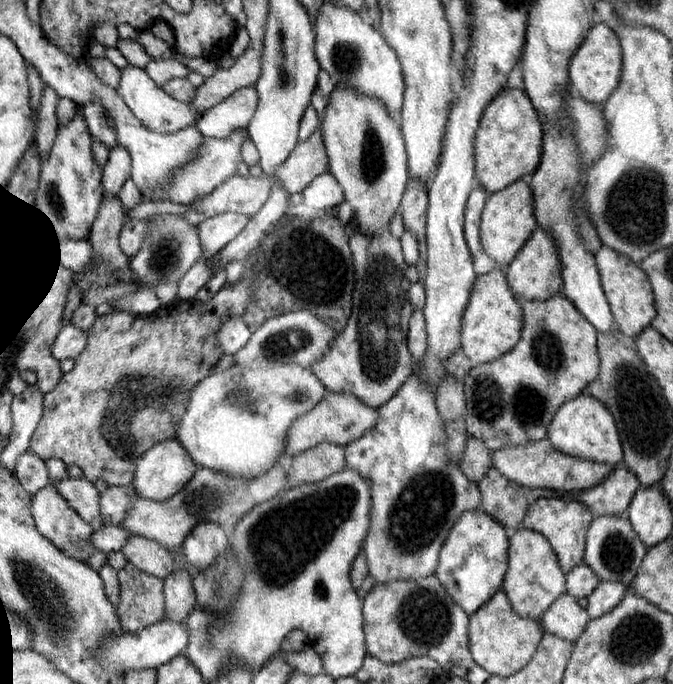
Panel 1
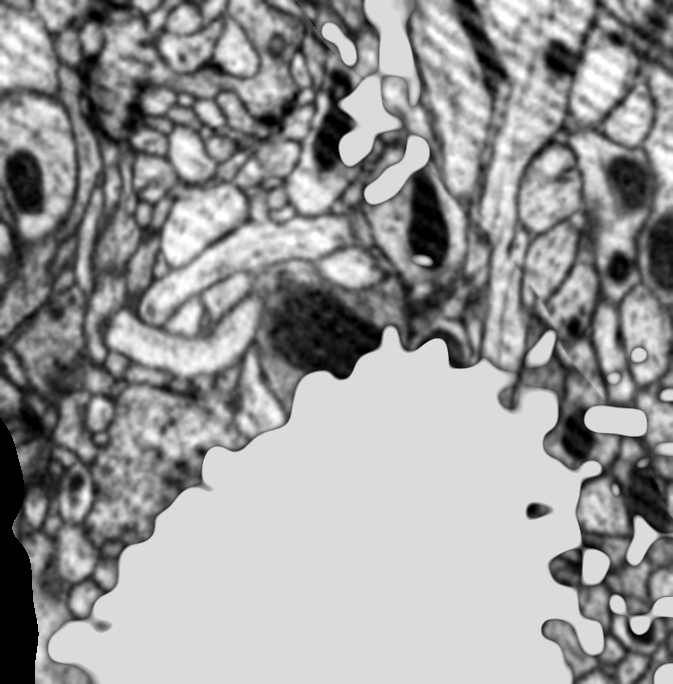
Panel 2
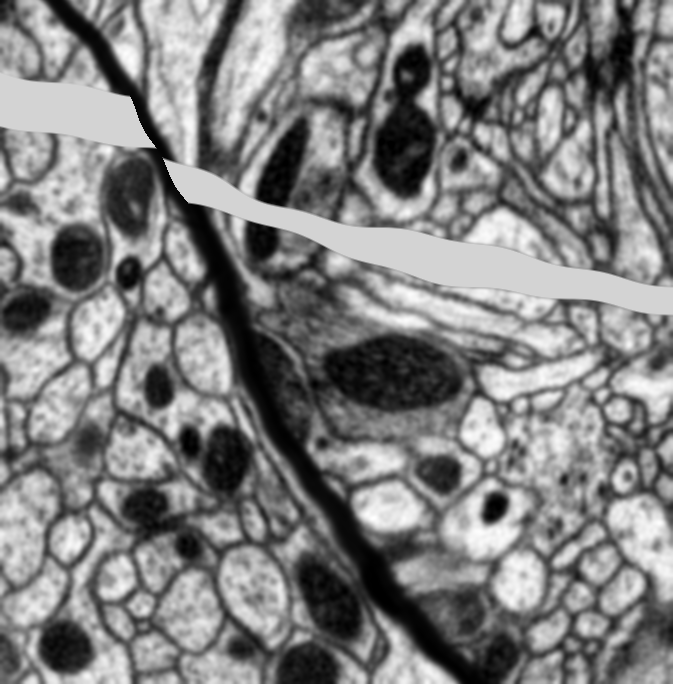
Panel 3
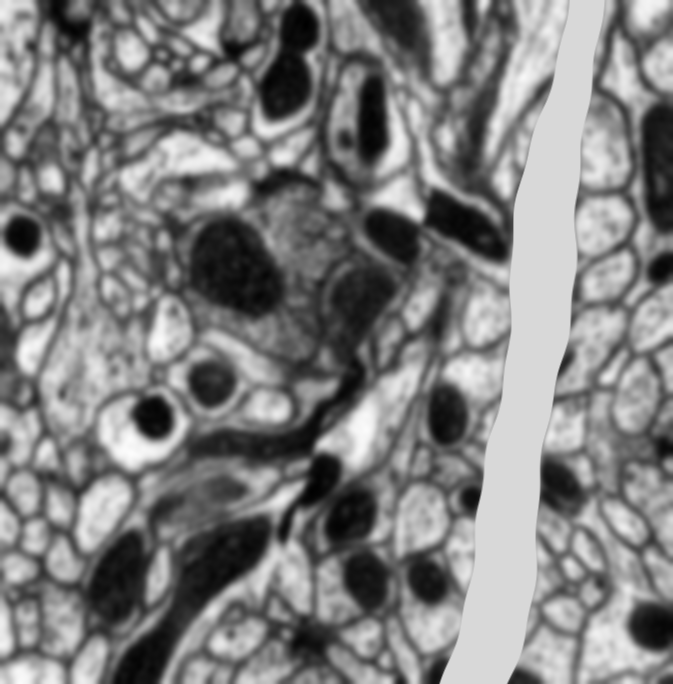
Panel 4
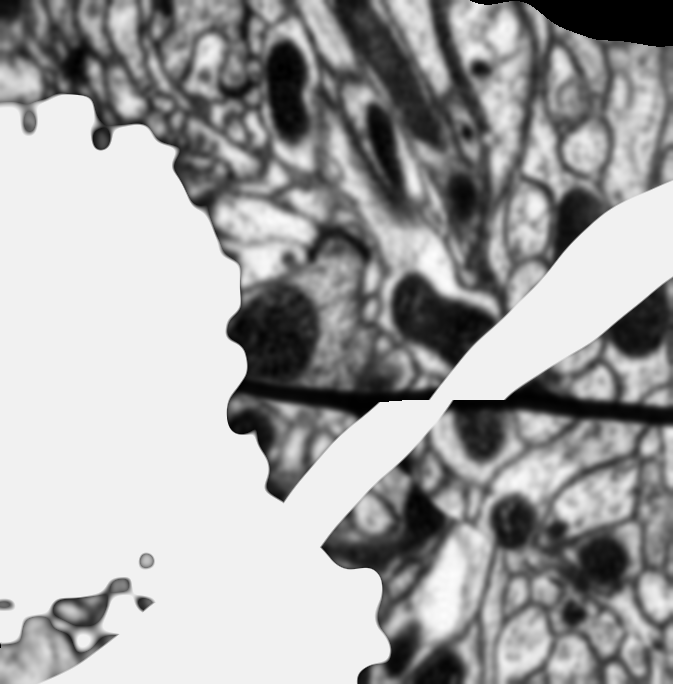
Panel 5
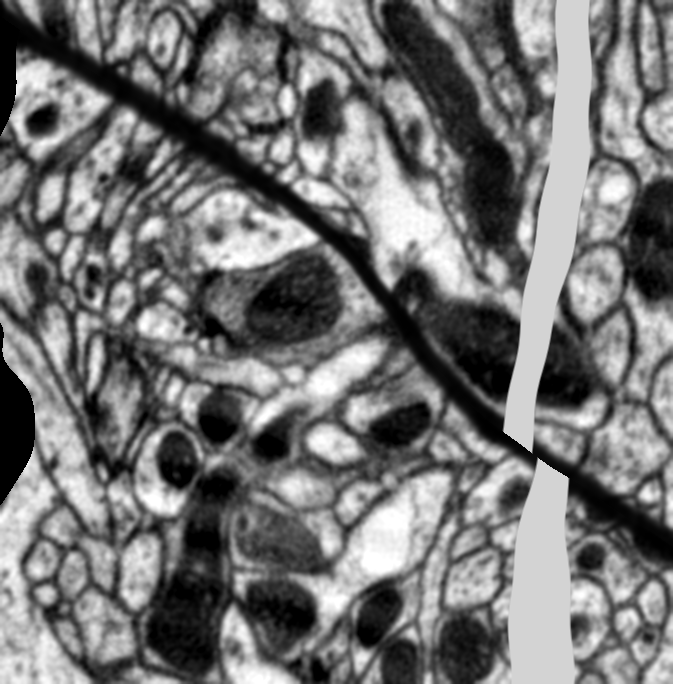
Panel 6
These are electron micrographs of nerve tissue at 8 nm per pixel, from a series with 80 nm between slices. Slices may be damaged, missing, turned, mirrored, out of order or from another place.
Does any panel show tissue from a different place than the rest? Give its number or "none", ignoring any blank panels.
none

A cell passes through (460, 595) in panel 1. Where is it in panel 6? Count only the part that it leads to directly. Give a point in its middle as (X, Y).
(471, 583)

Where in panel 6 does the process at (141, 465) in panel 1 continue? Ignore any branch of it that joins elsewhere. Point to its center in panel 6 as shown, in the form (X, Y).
(140, 561)

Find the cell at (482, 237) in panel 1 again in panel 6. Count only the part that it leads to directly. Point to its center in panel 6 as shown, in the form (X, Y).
(596, 281)

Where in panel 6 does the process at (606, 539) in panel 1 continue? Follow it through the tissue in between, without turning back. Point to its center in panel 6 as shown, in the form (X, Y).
(653, 599)

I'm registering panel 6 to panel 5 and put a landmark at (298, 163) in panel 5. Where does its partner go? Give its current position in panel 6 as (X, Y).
(320, 183)

